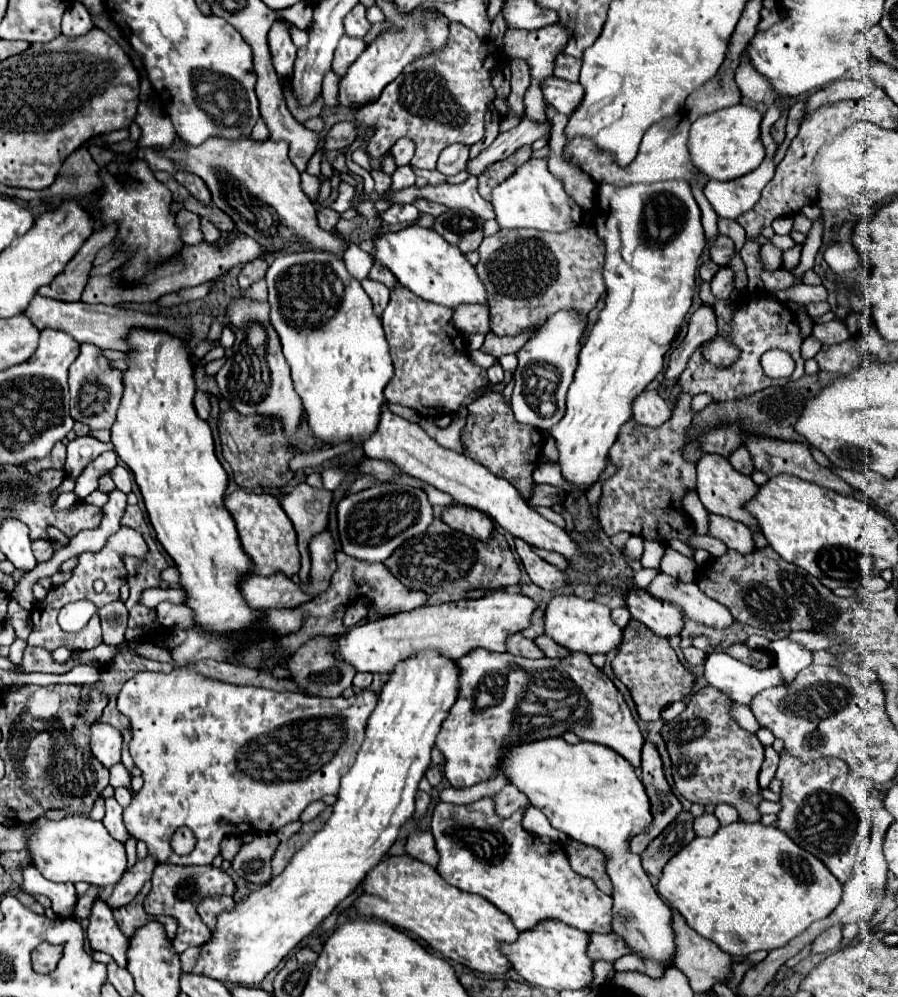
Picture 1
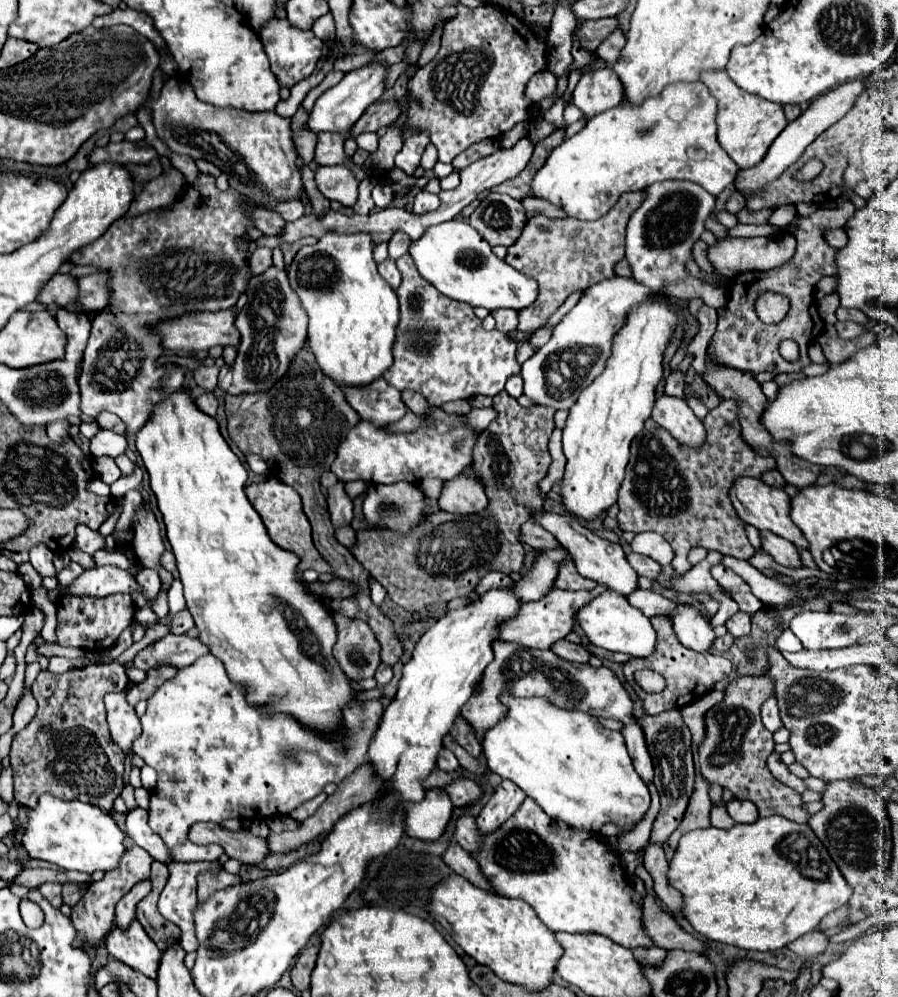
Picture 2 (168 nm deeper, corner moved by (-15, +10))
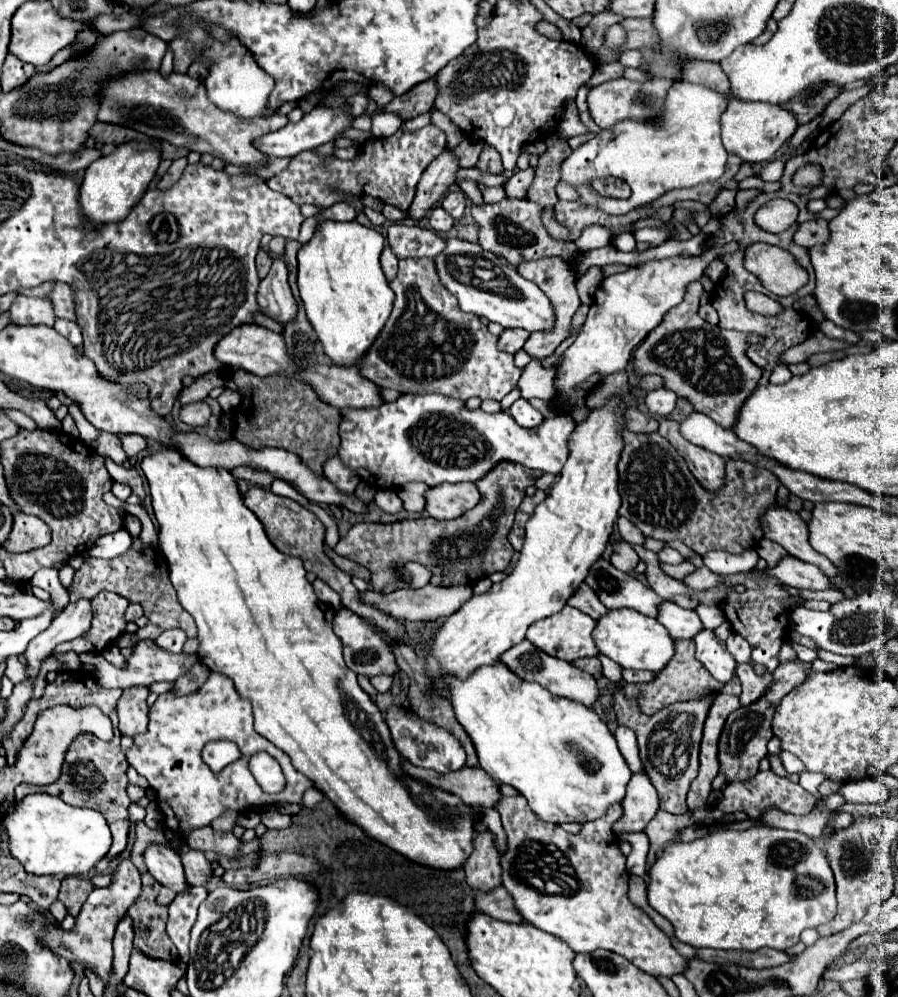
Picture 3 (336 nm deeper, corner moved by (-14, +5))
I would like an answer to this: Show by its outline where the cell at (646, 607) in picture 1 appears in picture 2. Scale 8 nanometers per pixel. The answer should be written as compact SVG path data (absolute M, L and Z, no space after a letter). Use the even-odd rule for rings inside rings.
M681 605L671 615L671 621L675 625L675 633L679 641L695 651L695 653L709 653L713 647L713 641L717 639L709 619L693 605Z

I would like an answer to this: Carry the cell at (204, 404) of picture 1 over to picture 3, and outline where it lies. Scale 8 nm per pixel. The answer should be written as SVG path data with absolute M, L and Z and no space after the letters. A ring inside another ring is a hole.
M206 402L186 404L186 406L180 410L180 420L186 422L188 426L194 426L194 428L206 426L206 424L208 424L208 418L210 418L210 406L208 406Z

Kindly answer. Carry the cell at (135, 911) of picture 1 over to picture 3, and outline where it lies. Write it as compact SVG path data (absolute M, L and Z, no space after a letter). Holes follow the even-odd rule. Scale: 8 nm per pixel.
M144 872L142 884L144 890L140 898L134 902L130 916L134 920L134 934L136 934L134 946L152 958L174 962L178 960L178 950L174 950L174 944L166 934L168 906L156 902L162 884L154 882L154 876L150 872Z

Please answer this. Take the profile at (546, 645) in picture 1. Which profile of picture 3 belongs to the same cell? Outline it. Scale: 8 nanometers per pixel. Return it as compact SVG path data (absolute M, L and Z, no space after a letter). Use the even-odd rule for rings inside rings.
M622 670L622 678L626 682L648 682L654 678L654 674L646 670Z

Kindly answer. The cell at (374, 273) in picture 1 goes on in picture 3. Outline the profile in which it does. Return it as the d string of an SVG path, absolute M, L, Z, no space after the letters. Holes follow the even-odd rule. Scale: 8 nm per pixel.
M392 224L388 228L388 246L394 250L396 258L434 258L444 250L444 240L428 228L420 226L406 226L406 224Z

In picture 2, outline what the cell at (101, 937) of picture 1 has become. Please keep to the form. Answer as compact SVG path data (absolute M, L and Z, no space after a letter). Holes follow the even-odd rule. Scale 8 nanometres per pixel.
M133 921L127 931L121 931L115 927L113 933L107 935L105 945L111 959L121 961L123 965L151 979L157 979L157 969L159 969L163 951L147 937L139 921Z

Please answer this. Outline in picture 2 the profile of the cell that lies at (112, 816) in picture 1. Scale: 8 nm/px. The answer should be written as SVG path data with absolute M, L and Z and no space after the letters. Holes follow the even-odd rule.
M137 807L127 813L127 835L137 843L141 849L145 849L155 861L161 861L165 865L173 863L173 855L163 843L163 839L149 827L147 823L147 811Z

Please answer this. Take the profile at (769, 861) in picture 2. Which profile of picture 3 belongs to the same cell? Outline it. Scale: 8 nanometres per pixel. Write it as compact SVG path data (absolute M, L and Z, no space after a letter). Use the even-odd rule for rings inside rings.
M752 826L748 830L720 830L712 832L704 838L698 838L694 842L676 842L664 850L664 854L656 860L654 868L650 868L650 886L648 886L648 902L650 906L660 912L666 920L672 922L676 938L680 942L686 942L694 948L720 948L720 950L760 950L760 948L774 948L774 950L786 950L794 946L800 940L802 930L816 928L820 924L830 922L836 916L836 884L832 870L828 866L824 850L806 834L794 832L794 830L782 830L774 826Z

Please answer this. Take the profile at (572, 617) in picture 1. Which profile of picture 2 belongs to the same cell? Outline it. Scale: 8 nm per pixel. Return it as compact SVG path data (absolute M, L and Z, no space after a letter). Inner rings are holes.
M617 593L597 595L587 607L579 611L577 621L579 621L579 627L585 631L587 639L595 647L615 651L615 653L625 653L631 657L649 657L655 653L657 633L651 627L651 621L639 609L635 609L623 595L617 595Z

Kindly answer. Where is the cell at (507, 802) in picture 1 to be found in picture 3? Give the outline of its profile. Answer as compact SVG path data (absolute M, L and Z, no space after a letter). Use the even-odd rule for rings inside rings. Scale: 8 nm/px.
M490 830L474 838L474 850L464 864L466 882L472 888L492 890L500 886L500 854L494 846L494 834Z

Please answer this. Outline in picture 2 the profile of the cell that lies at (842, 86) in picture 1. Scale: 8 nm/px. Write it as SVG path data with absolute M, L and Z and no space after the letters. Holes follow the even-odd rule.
M857 79L857 81L843 83L843 85L839 85L837 89L833 89L833 91L829 91L829 93L821 95L819 99L815 99L815 101L809 105L809 109L807 109L799 119L791 121L791 123L785 127L785 131L773 141L773 145L769 147L765 159L763 159L759 165L749 167L749 169L737 173L737 177L735 177L735 187L737 187L739 191L743 191L745 197L749 197L749 193L757 193L757 189L763 189L763 185L767 185L767 183L771 183L773 179L777 179L789 165L793 165L793 163L803 155L803 151L805 151L827 127L831 127L833 123L837 123L837 121L851 109L851 105L855 103L855 97L859 97L861 91L863 91L863 79Z

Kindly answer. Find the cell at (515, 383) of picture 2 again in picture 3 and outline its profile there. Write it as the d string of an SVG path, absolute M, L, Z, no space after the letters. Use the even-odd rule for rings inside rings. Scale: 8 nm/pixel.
M518 398L512 406L510 406L510 416L524 428L534 428L534 426L540 426L544 422L542 414L538 410L534 410L528 400L524 398Z

